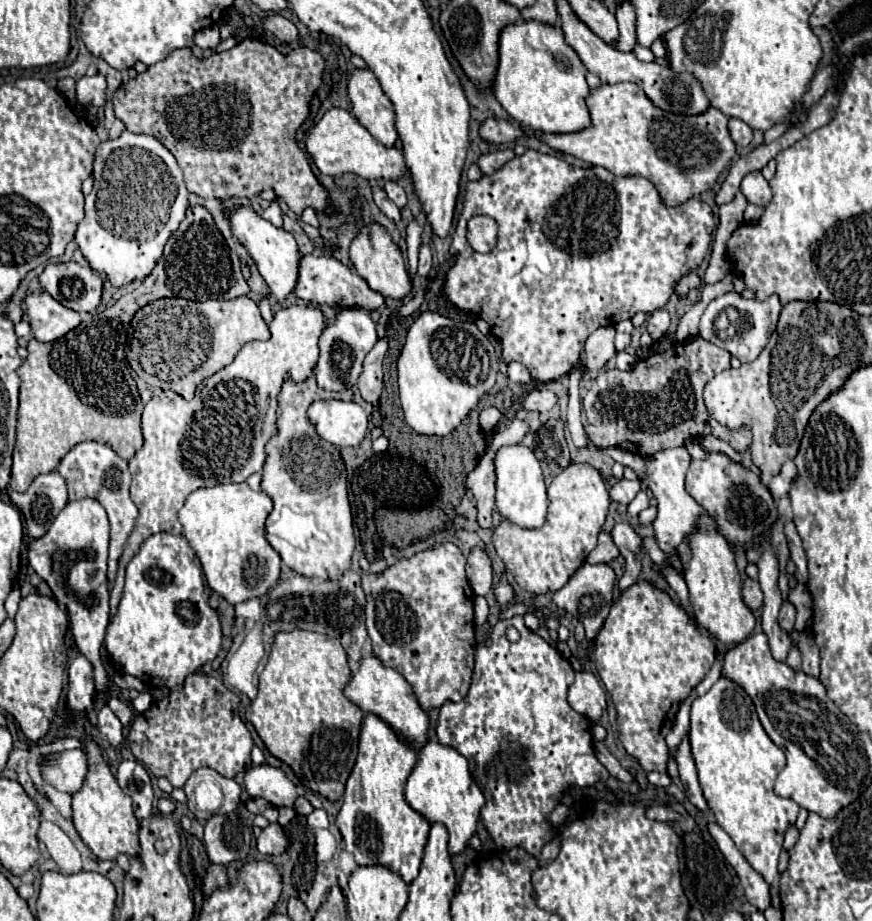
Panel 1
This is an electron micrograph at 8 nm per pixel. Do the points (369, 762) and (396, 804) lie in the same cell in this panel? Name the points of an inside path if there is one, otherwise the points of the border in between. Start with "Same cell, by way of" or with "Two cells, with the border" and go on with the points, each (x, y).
Same cell, by way of (367, 777), (381, 796), (394, 799)

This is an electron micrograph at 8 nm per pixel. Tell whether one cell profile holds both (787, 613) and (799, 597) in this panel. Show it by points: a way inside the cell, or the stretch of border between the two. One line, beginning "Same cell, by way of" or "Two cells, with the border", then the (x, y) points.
Two cells, with the border (787, 600), (790, 601), (790, 603), (792, 603), (794, 607), (796, 607), (797, 611), (793, 630)

